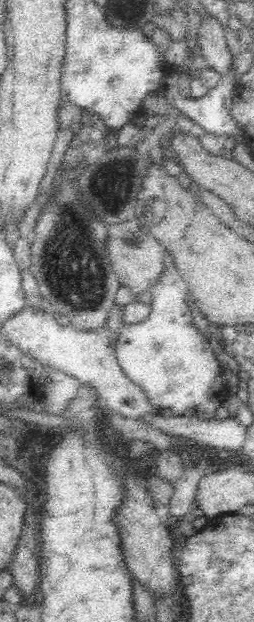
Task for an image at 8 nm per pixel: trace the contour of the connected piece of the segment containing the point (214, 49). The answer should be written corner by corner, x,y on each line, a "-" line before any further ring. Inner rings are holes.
214,17
201,24
198,45
199,55
204,57
209,68
216,72
224,72
234,60
224,39
222,24

